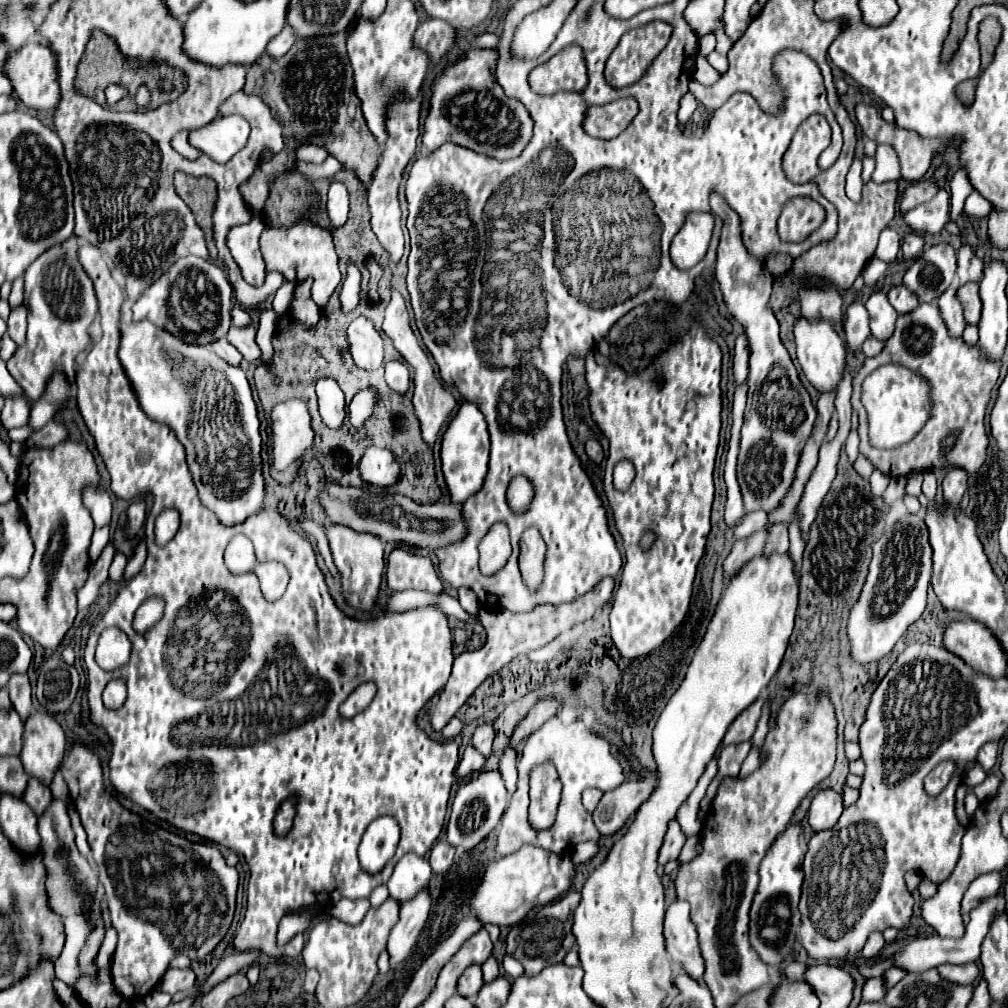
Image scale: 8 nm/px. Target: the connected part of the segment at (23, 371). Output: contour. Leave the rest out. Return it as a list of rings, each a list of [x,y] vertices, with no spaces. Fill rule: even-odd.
[[[70,237],[68,241],[44,251],[24,273],[24,299],[26,299],[24,303],[28,307],[28,333],[26,333],[26,343],[18,347],[14,357],[8,361],[8,371],[18,381],[18,385],[24,389],[30,401],[36,401],[44,393],[46,381],[56,367],[60,367],[68,375],[68,381],[72,383],[74,367],[76,367],[74,359],[90,343],[88,327],[96,317],[96,295],[92,289],[92,281],[88,279],[82,265],[78,263],[76,247],[78,247],[76,239]]]

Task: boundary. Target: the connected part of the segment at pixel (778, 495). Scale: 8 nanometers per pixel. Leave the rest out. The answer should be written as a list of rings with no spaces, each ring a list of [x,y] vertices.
[[[710,193],[710,207],[724,221],[720,245],[717,248],[716,279],[724,293],[724,301],[746,329],[750,341],[750,375],[748,375],[748,403],[744,411],[742,441],[738,455],[738,483],[744,497],[746,511],[764,509],[766,513],[780,507],[790,491],[800,453],[812,433],[814,405],[804,389],[798,371],[776,333],[776,317],[770,309],[772,275],[762,259],[748,253],[742,241],[740,217],[726,205],[720,193]]]

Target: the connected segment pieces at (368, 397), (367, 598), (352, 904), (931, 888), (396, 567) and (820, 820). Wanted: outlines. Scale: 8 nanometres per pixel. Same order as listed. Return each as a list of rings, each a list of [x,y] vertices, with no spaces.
[[[364,389],[360,393],[356,393],[356,397],[352,399],[350,407],[348,407],[348,415],[350,415],[350,423],[354,427],[360,427],[374,409],[374,401],[376,401],[376,393],[372,389]]]
[[[338,523],[326,525],[324,529],[326,529],[328,541],[330,541],[334,563],[340,571],[344,597],[356,609],[374,611],[376,609],[376,595],[378,595],[380,583],[384,579],[384,543],[380,541],[380,537],[376,537],[372,533],[358,533],[350,527],[344,527]]]
[[[341,899],[330,909],[330,915],[340,919],[340,921],[346,921],[350,925],[356,925],[364,919],[368,909],[370,909],[369,899]]]
[[[922,877],[921,882],[917,889],[920,893],[920,896],[923,899],[928,899],[936,893],[937,888],[938,888],[938,884],[932,882],[926,877]]]
[[[396,547],[388,555],[386,563],[386,585],[392,591],[404,591],[404,589],[418,589],[418,591],[428,591],[434,595],[442,593],[442,579],[436,575],[436,569],[430,559],[422,555],[414,555],[402,547]]]
[[[826,789],[818,791],[818,795],[812,799],[808,823],[814,831],[824,831],[834,827],[840,815],[842,815],[842,795],[832,789]]]

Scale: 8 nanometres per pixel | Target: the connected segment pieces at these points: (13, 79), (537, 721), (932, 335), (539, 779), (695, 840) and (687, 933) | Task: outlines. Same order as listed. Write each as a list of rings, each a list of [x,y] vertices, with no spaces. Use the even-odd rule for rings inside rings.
[[[30,41],[22,49],[8,53],[8,59],[2,71],[10,79],[12,89],[18,95],[18,99],[28,109],[52,111],[56,107],[56,101],[60,99],[60,91],[56,89],[56,57],[54,53],[50,53],[46,45],[40,45],[38,41]]]
[[[540,699],[534,707],[532,707],[532,711],[528,713],[528,717],[518,725],[518,729],[514,731],[514,735],[512,735],[512,743],[510,743],[510,747],[518,747],[532,731],[536,731],[544,721],[548,721],[550,717],[554,717],[556,715],[556,711],[558,711],[558,703],[554,701],[554,699]]]
[[[920,303],[912,313],[900,315],[896,321],[894,335],[886,341],[884,349],[876,355],[864,361],[862,369],[854,373],[854,393],[852,393],[852,407],[858,409],[860,415],[860,451],[864,457],[874,465],[874,469],[882,471],[888,477],[900,477],[914,471],[926,471],[934,467],[964,467],[970,475],[976,475],[976,471],[986,461],[986,449],[988,449],[988,435],[984,427],[986,407],[990,401],[992,387],[998,379],[1000,363],[984,361],[978,347],[968,347],[962,339],[948,341],[948,333],[944,333],[944,323],[940,321],[940,311],[936,303]],[[886,363],[900,363],[908,367],[910,371],[916,371],[930,387],[932,397],[932,411],[924,427],[916,433],[916,437],[898,449],[876,449],[870,445],[868,439],[868,417],[866,409],[860,401],[862,393],[862,381],[880,365]],[[958,433],[956,445],[942,455],[940,443],[946,435]]]
[[[550,763],[536,767],[530,773],[530,825],[548,829],[554,821],[560,801],[560,781]]]
[[[694,835],[694,837],[690,837],[690,839],[684,843],[684,849],[682,849],[682,853],[680,853],[678,861],[680,861],[680,863],[690,863],[690,861],[700,853],[700,851],[702,851],[700,837],[698,837],[698,835]]]
[[[674,901],[664,915],[664,937],[670,959],[678,963],[688,975],[700,979],[704,973],[704,961],[696,941],[696,929],[690,921],[690,905]]]

